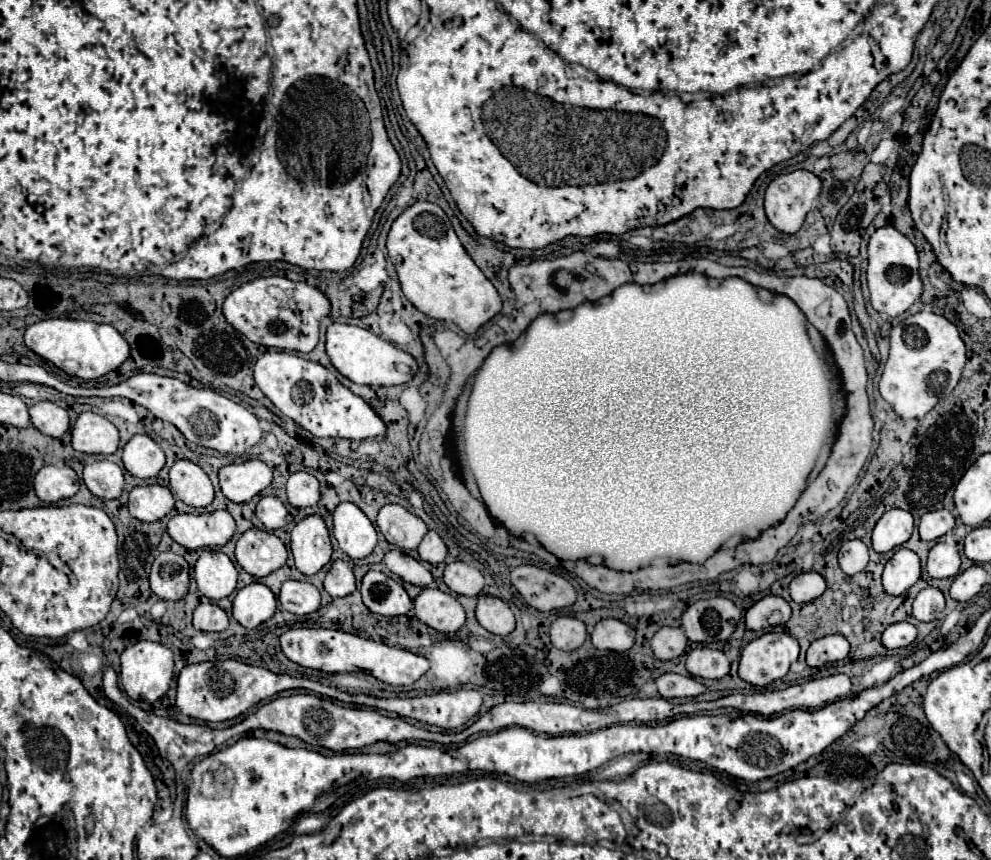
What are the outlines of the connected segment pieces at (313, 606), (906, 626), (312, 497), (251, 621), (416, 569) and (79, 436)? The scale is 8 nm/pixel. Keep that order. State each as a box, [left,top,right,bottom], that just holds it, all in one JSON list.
[[279,581,321,615],[883,623,917,649],[287,473,319,507],[233,583,277,629],[383,549,433,587],[71,413,119,455]]

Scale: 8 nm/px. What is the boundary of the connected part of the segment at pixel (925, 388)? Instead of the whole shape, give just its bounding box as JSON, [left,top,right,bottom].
[879,309,965,419]

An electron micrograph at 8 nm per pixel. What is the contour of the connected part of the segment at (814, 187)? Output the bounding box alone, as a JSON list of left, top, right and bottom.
[765,171,821,235]

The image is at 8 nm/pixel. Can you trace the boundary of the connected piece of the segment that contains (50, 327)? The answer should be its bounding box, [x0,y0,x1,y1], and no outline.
[23,319,129,381]

